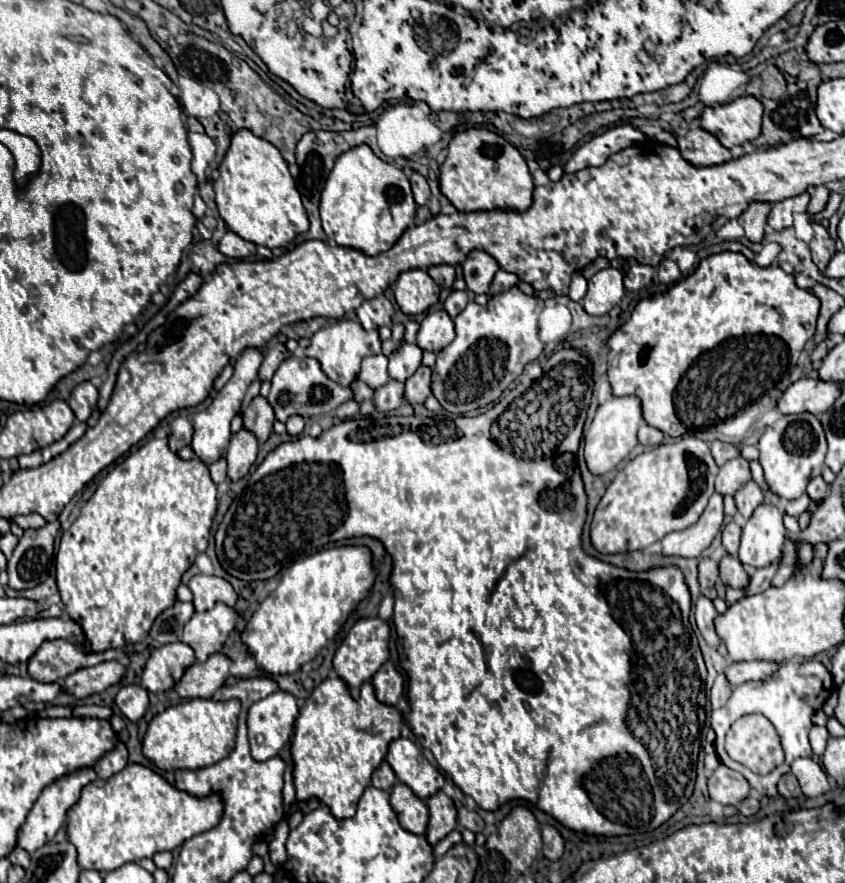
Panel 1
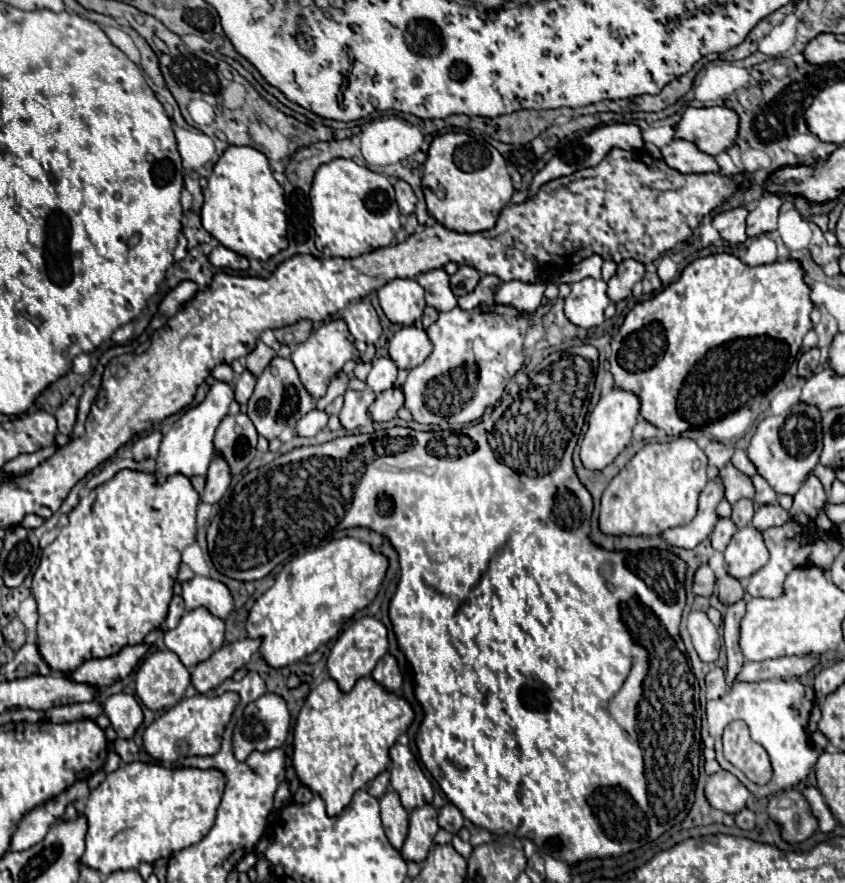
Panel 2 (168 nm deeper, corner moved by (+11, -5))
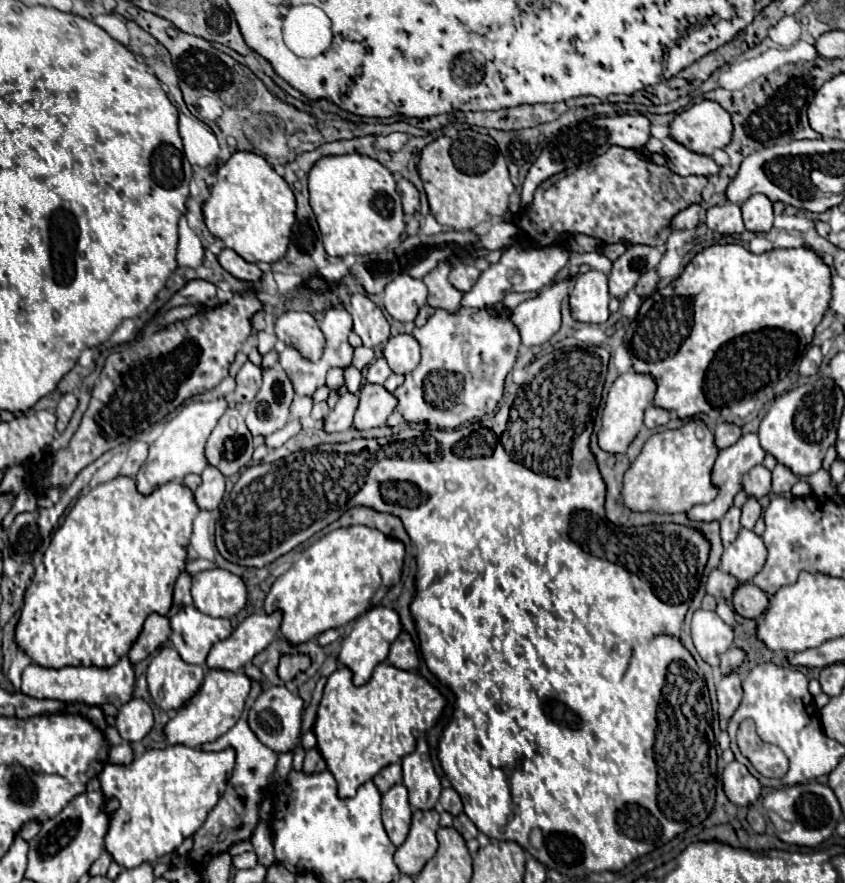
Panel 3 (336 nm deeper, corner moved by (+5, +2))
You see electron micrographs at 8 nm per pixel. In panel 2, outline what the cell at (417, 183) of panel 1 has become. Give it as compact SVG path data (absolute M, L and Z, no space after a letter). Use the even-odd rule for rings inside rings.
M398 180L394 184L394 190L396 190L396 202L400 208L400 214L404 214L404 216L412 214L414 206L416 206L416 196L414 196L410 184L406 184L404 180Z

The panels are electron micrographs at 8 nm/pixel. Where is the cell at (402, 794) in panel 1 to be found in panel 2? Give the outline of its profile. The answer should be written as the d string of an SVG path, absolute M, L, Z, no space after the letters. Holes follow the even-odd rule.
M386 792L380 798L380 818L390 844L400 850L408 834L408 812L402 808L396 792Z

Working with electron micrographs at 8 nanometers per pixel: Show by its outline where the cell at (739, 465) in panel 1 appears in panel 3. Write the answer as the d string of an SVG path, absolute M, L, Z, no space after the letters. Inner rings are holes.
M756 465L752 467L744 479L742 479L742 489L750 495L750 497L764 497L770 493L770 471L764 465Z

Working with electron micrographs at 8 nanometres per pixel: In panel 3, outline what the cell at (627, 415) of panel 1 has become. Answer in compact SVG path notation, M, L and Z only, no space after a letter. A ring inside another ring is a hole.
M628 371L624 375L618 375L618 379L614 381L614 385L608 391L604 413L602 413L602 427L598 431L600 449L604 449L606 453L614 453L614 455L626 453L628 445L632 443L632 439L638 435L638 431L642 427L644 409L652 403L654 391L656 391L656 383L648 375L642 375L636 371Z

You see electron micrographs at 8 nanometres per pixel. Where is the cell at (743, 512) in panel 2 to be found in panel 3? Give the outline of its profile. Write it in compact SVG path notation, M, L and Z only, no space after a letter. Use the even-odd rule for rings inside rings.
M748 497L748 501L742 507L742 527L752 529L754 523L756 523L756 519L760 517L760 513L762 513L760 503L754 497Z

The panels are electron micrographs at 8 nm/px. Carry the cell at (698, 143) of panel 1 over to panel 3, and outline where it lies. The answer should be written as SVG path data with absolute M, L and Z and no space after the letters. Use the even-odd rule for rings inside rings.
M666 137L666 139L650 139L646 143L646 151L648 153L660 153L664 157L668 157L670 161L670 169L674 173L680 173L680 175L704 175L704 177L710 177L710 175L716 175L720 171L720 167L714 163L712 157L708 155L700 155L700 153L694 153L690 151L688 147L680 145L678 141L674 141L672 137Z

